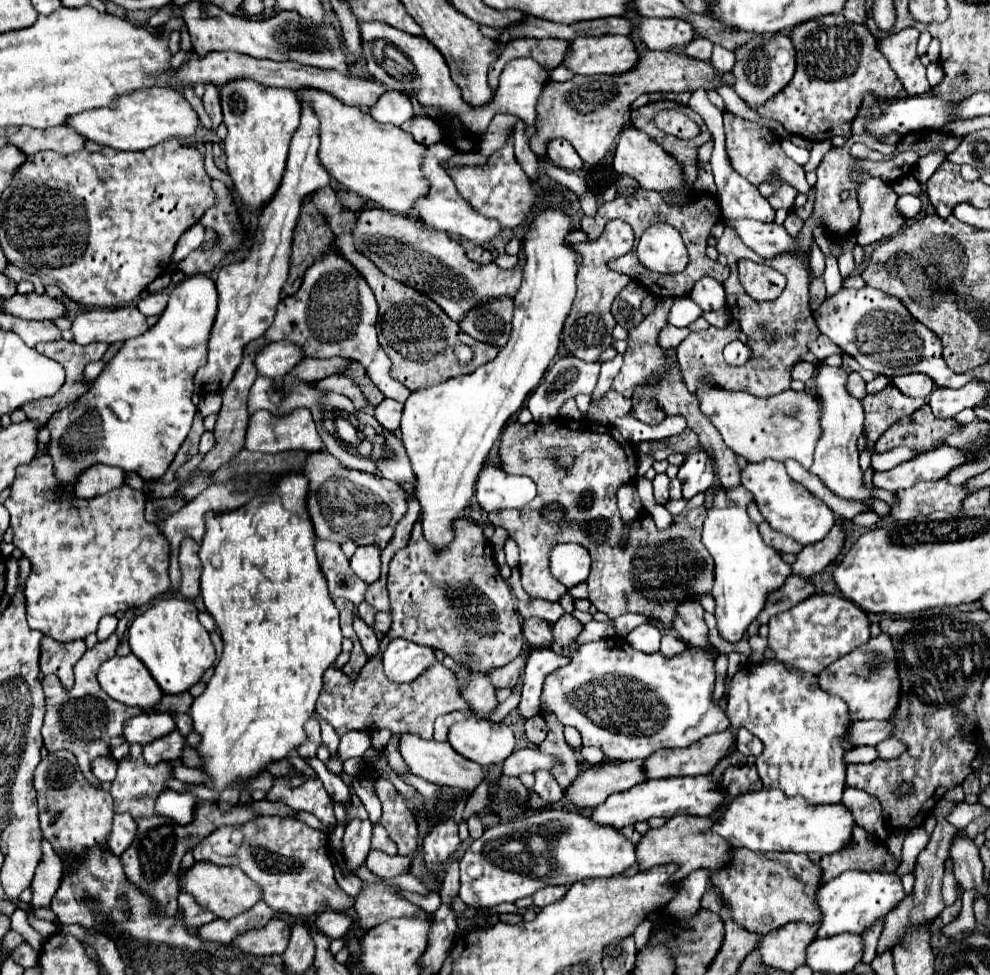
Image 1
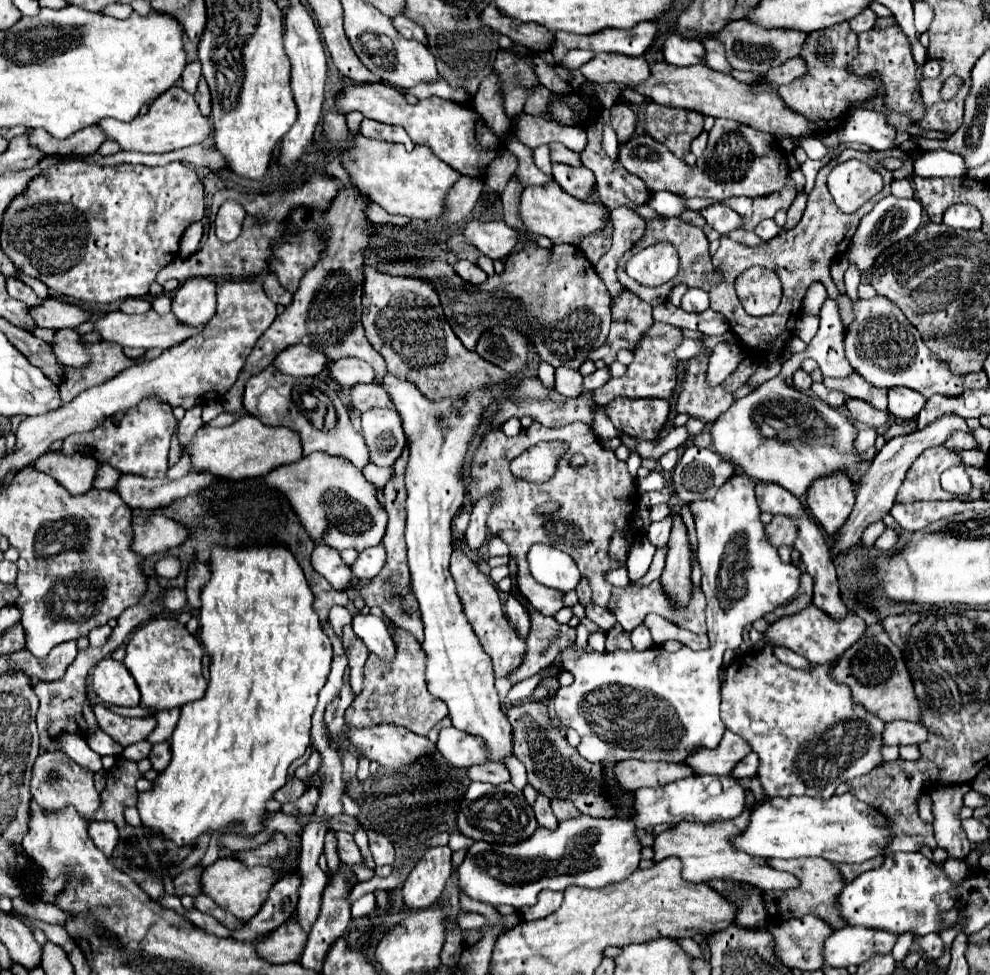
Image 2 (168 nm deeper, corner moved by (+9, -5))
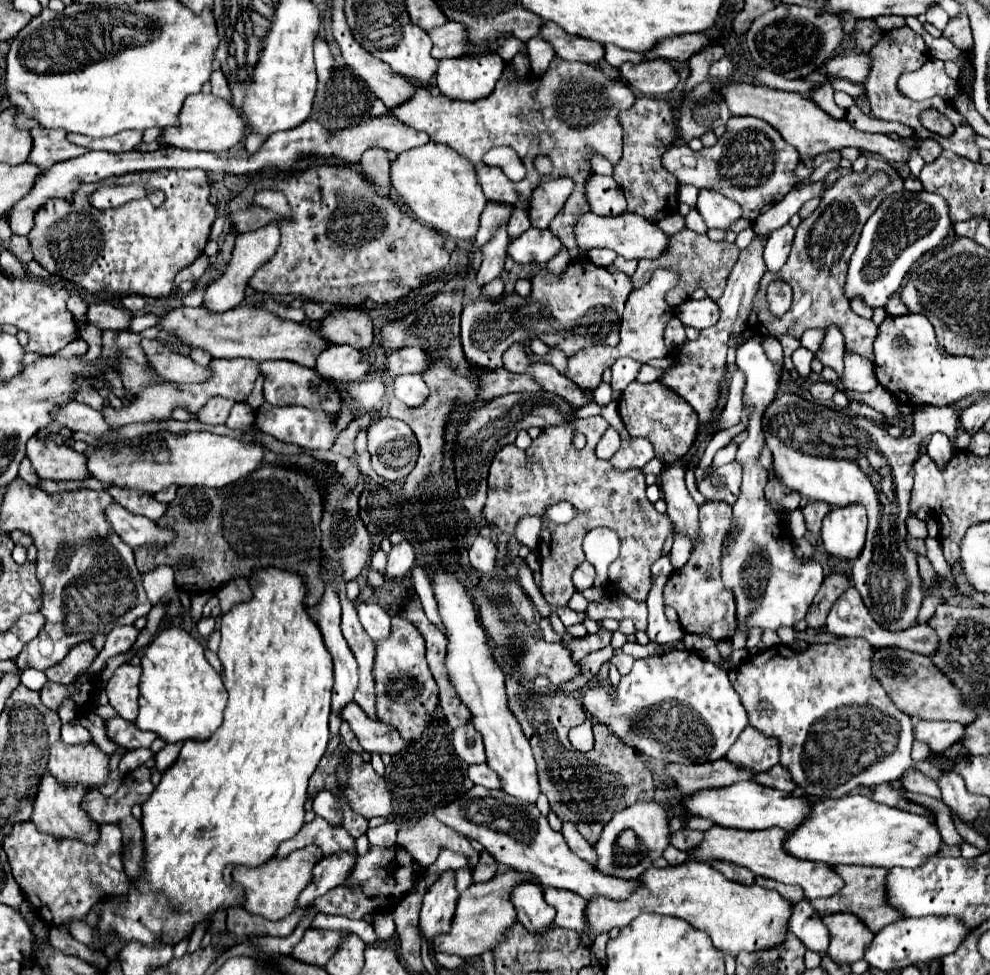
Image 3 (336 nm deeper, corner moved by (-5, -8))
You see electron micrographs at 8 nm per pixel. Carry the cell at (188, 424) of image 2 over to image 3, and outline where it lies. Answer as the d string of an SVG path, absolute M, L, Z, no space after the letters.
M212 397L196 415L196 419L200 423L210 423L210 425L220 425L226 423L230 409L234 407L236 401L232 399L224 399L224 397Z

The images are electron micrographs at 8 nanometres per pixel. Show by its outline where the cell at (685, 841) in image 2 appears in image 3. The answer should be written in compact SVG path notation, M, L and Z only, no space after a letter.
M716 825L704 833L704 841L700 843L700 847L692 851L692 857L698 861L716 861L716 859L730 861L748 867L754 875L764 875L768 879L788 883L788 885L796 883L804 889L806 899L832 897L844 887L842 877L834 871L832 865L792 857L784 851L784 841L786 841L786 831L780 827L770 827L762 831L742 831L742 829L728 829Z

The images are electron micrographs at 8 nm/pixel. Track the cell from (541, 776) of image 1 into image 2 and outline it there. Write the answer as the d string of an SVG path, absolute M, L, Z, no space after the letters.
M538 794L536 802L534 802L534 814L536 814L536 820L540 826L546 826L546 828L554 828L558 824L552 808L550 808L550 800L544 796L544 794Z

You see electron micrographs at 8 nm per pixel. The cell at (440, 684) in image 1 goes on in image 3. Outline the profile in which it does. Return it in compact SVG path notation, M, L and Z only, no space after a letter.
M392 617L392 631L386 639L376 641L374 659L374 685L376 685L376 709L382 723L392 725L400 737L418 739L426 729L426 717L436 709L438 687L428 669L424 657L424 639L420 631L402 617Z

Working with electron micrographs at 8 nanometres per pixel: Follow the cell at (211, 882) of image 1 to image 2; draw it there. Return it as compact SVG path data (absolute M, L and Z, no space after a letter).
M218 858L214 864L210 864L200 880L200 890L202 894L210 896L222 910L234 914L238 920L248 920L258 912L258 906L266 900L266 894L270 886L274 884L274 874L266 870L266 866L256 866L256 868L246 868L234 858Z

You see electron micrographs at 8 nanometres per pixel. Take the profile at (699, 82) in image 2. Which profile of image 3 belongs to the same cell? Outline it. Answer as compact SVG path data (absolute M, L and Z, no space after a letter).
M728 83L724 89L724 101L728 103L728 109L734 115L750 115L768 121L774 129L780 131L784 141L794 145L798 153L826 153L826 151L840 151L844 147L854 147L858 151L876 153L884 157L888 163L906 163L910 159L912 149L920 151L920 157L926 163L932 163L940 153L942 147L936 139L918 139L918 137L900 137L890 139L888 135L878 133L864 133L854 129L846 119L834 119L826 111L822 111L812 99L800 95L800 93L786 93L786 91L774 91L764 85L748 85L748 83Z

